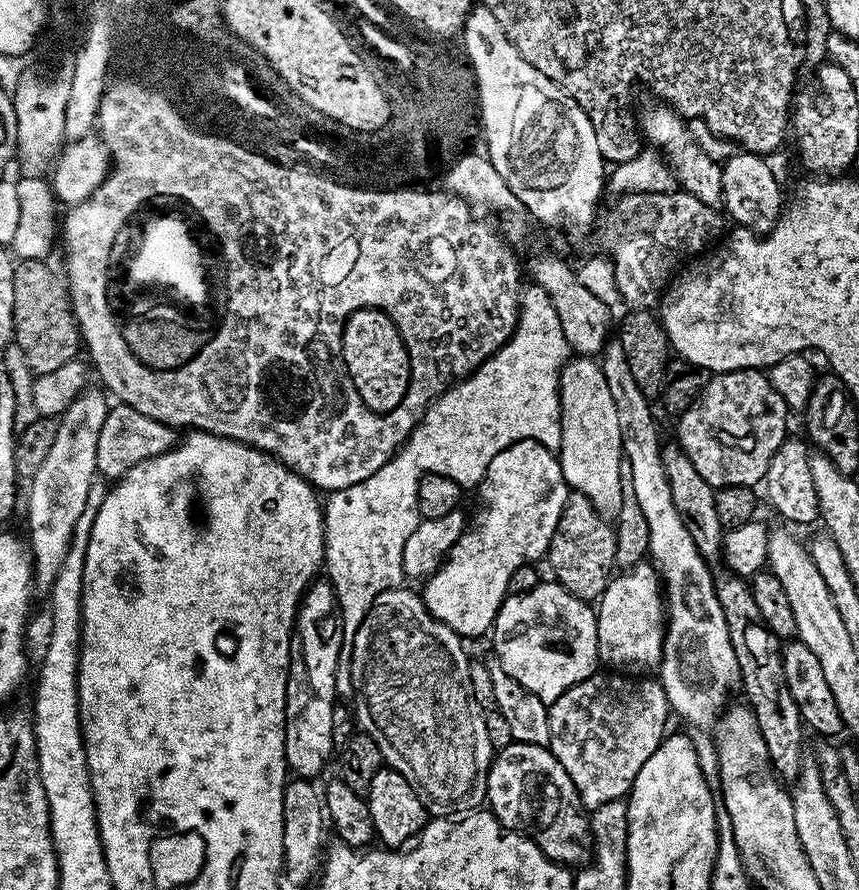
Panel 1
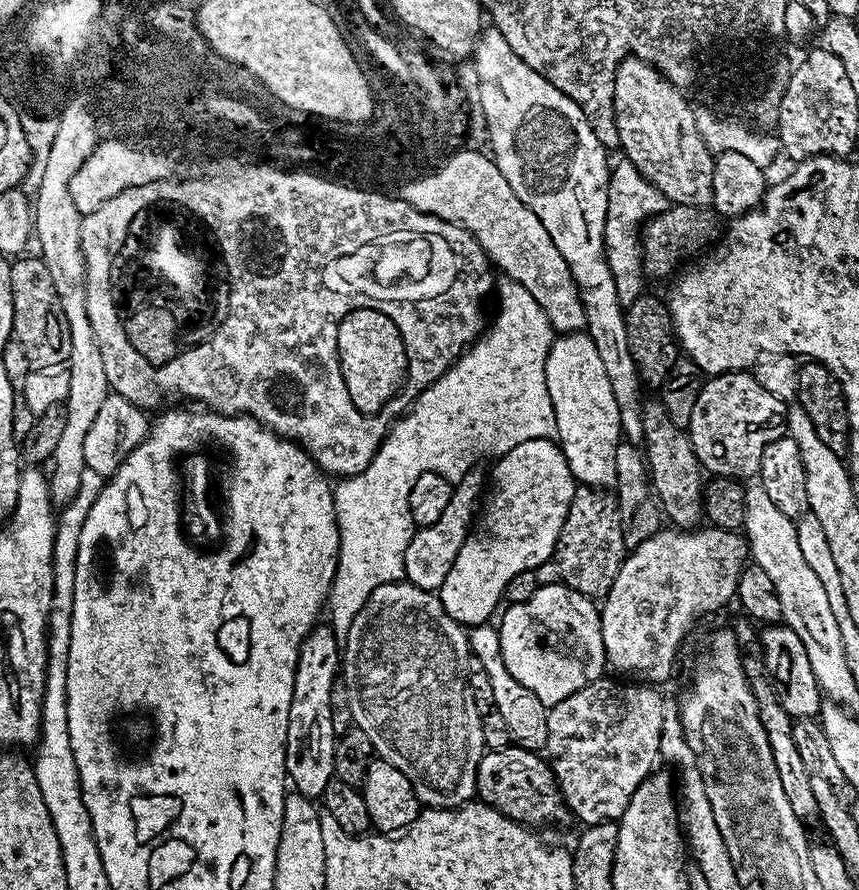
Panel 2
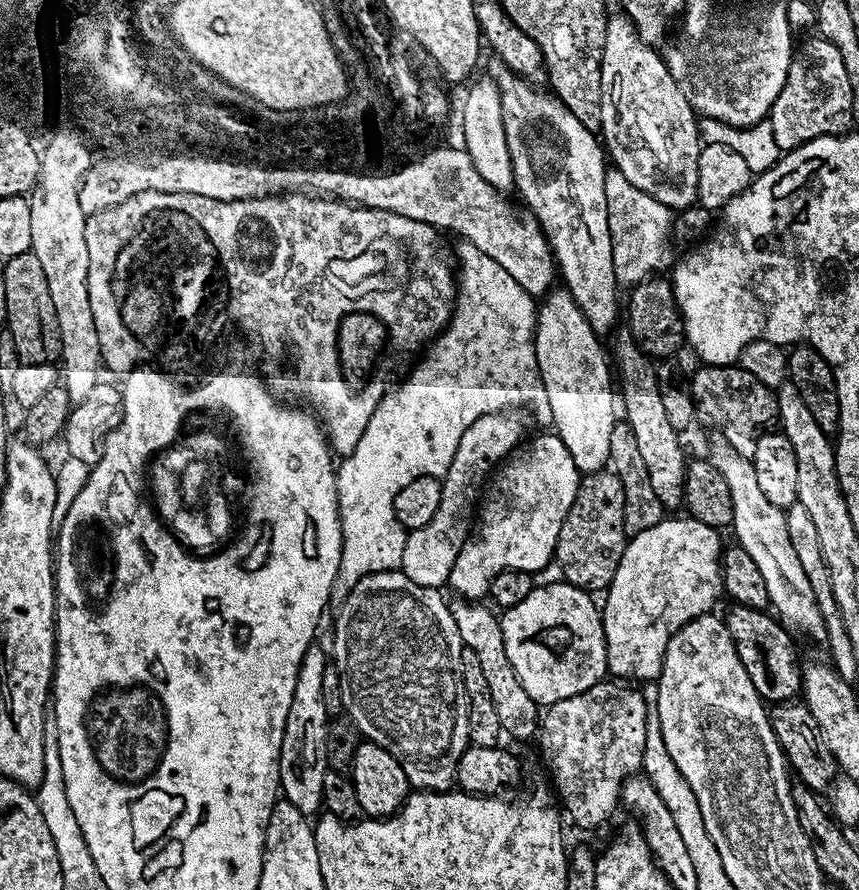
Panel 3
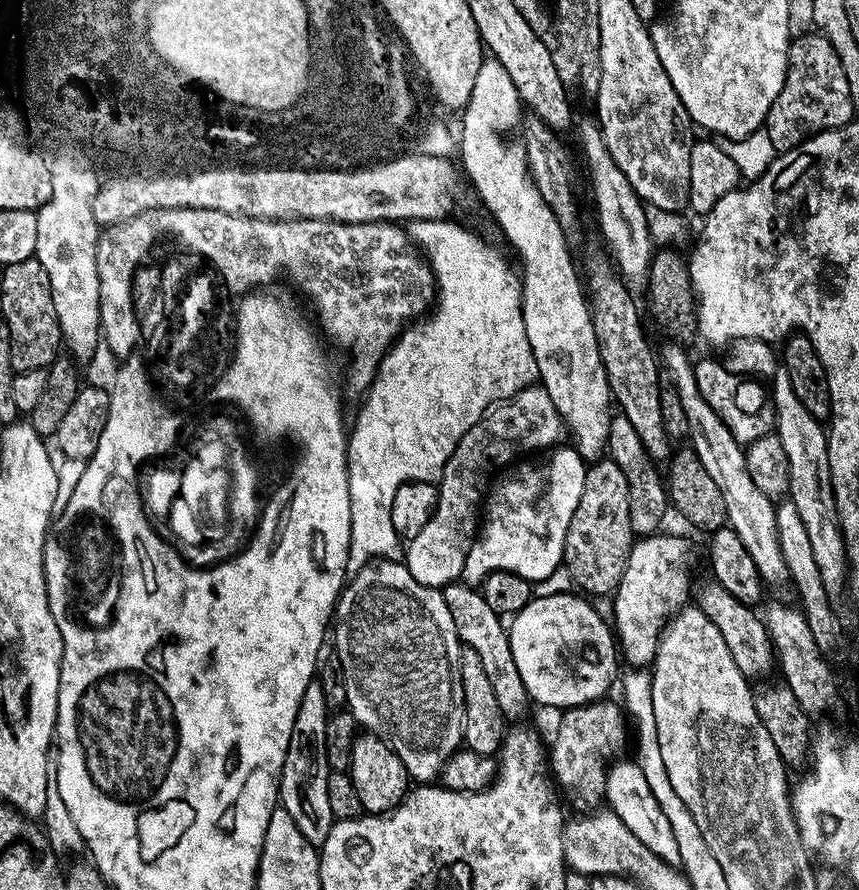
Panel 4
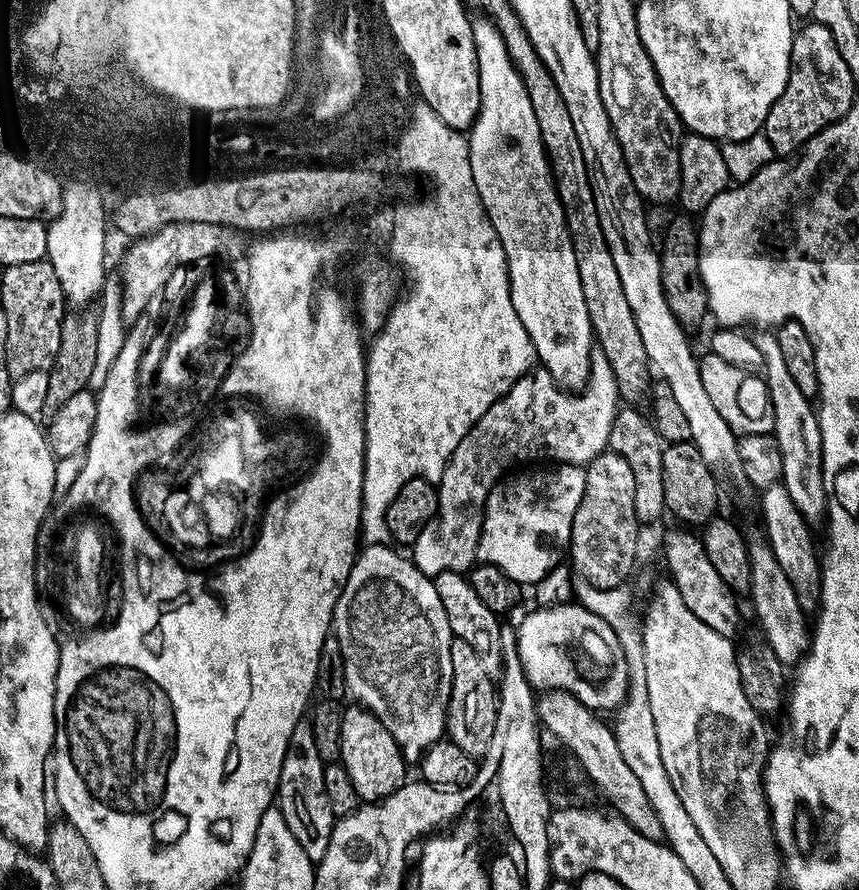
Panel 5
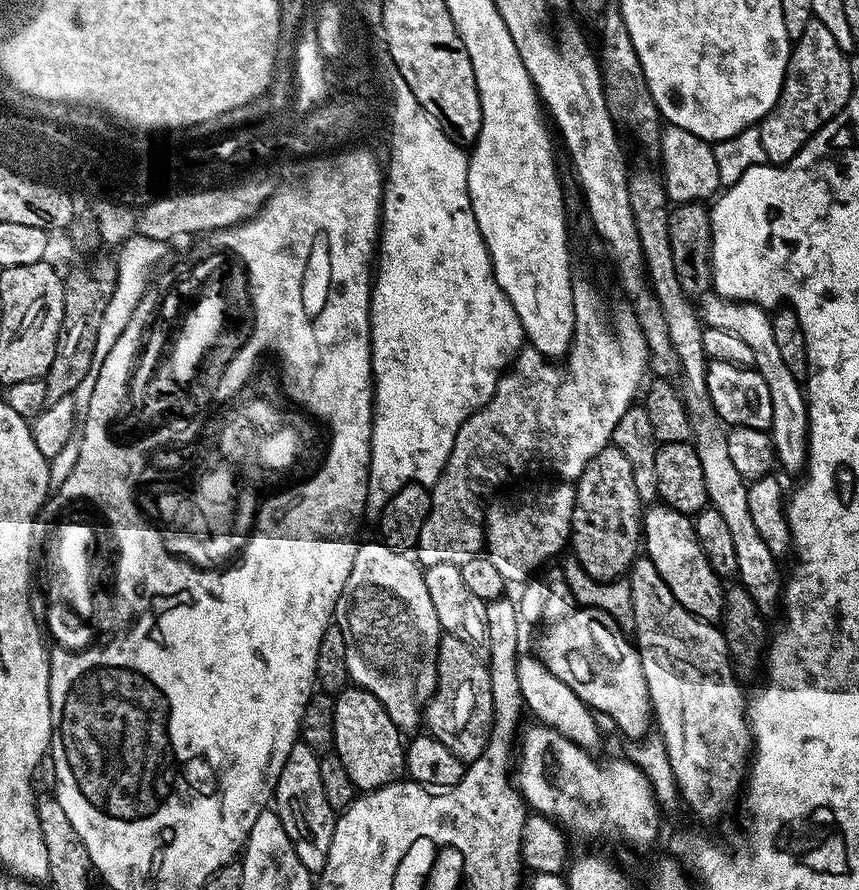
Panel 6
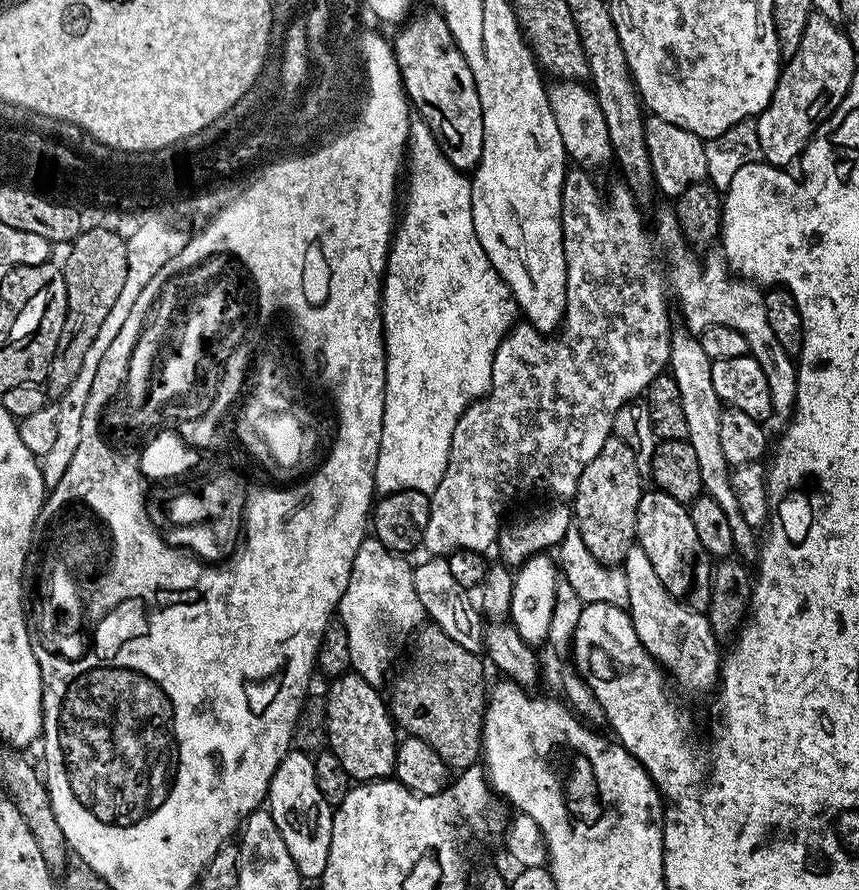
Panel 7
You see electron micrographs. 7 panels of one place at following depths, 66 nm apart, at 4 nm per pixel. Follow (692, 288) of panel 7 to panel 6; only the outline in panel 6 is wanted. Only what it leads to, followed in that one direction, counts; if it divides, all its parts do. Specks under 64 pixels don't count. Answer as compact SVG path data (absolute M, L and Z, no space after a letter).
M708 294L699 305L698 315L707 327L718 330L730 330L730 334L738 334L750 350L754 350L754 367L762 374L768 387L768 407L770 409L770 435L772 447L776 450L779 467L788 472L805 471L808 463L808 402L801 381L790 374L786 362L774 342L771 315L758 304L750 304L739 300L725 300L723 296Z

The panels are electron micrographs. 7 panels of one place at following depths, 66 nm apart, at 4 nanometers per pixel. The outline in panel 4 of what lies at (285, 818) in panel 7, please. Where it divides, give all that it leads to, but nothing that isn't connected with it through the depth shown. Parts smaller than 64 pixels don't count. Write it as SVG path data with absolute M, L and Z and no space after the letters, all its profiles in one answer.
M318 682L306 686L306 694L302 694L302 702L294 718L294 730L290 730L290 746L286 746L286 758L278 781L279 803L290 814L290 818L294 818L294 826L298 826L300 833L317 846L323 844L334 823L330 797L326 791L330 769L324 749L329 715L322 686Z

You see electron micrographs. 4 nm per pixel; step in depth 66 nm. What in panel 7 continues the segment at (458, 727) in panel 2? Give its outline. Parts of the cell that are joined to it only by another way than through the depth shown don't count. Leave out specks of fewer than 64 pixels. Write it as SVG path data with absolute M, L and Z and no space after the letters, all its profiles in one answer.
M375 538L364 539L352 563L352 573L338 605L338 620L344 624L349 638L351 671L377 686L383 685L384 671L387 670L388 663L399 654L404 636L410 635L412 631L413 635L426 620L424 607L418 598L418 592L414 590L413 565L404 560L407 559L403 555L390 551Z

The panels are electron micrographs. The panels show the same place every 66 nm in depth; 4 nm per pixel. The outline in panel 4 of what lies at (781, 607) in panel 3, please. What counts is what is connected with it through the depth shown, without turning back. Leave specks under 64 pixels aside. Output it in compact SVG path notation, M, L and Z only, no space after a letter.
M668 342L662 352L662 368L667 375L672 377L674 386L678 390L678 396L682 398L682 410L686 410L686 422L690 422L690 447L698 454L702 466L706 466L706 471L710 473L710 478L718 482L718 490L722 490L722 498L726 498L726 514L728 524L736 533L738 538L746 545L746 550L750 550L750 558L754 558L754 566L758 566L760 577L765 585L789 583L786 562L782 556L782 550L778 546L778 530L776 529L776 504L754 486L750 478L750 470L746 470L745 449L740 448L736 441L736 432L722 422L722 418L702 398L698 390L696 381L696 369L693 361L688 361L688 356L683 352L681 345L676 342Z

